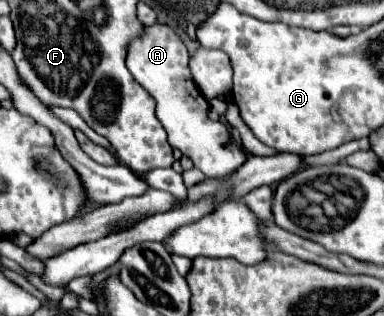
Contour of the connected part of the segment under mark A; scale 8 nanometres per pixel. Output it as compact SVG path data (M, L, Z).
M159 22L153 26L143 26L143 34L129 42L127 68L133 78L155 98L155 114L169 136L169 144L181 150L183 156L189 156L195 168L199 168L207 178L223 178L243 166L247 156L233 142L225 124L209 120L209 104L197 90L189 72L189 52L173 28Z

